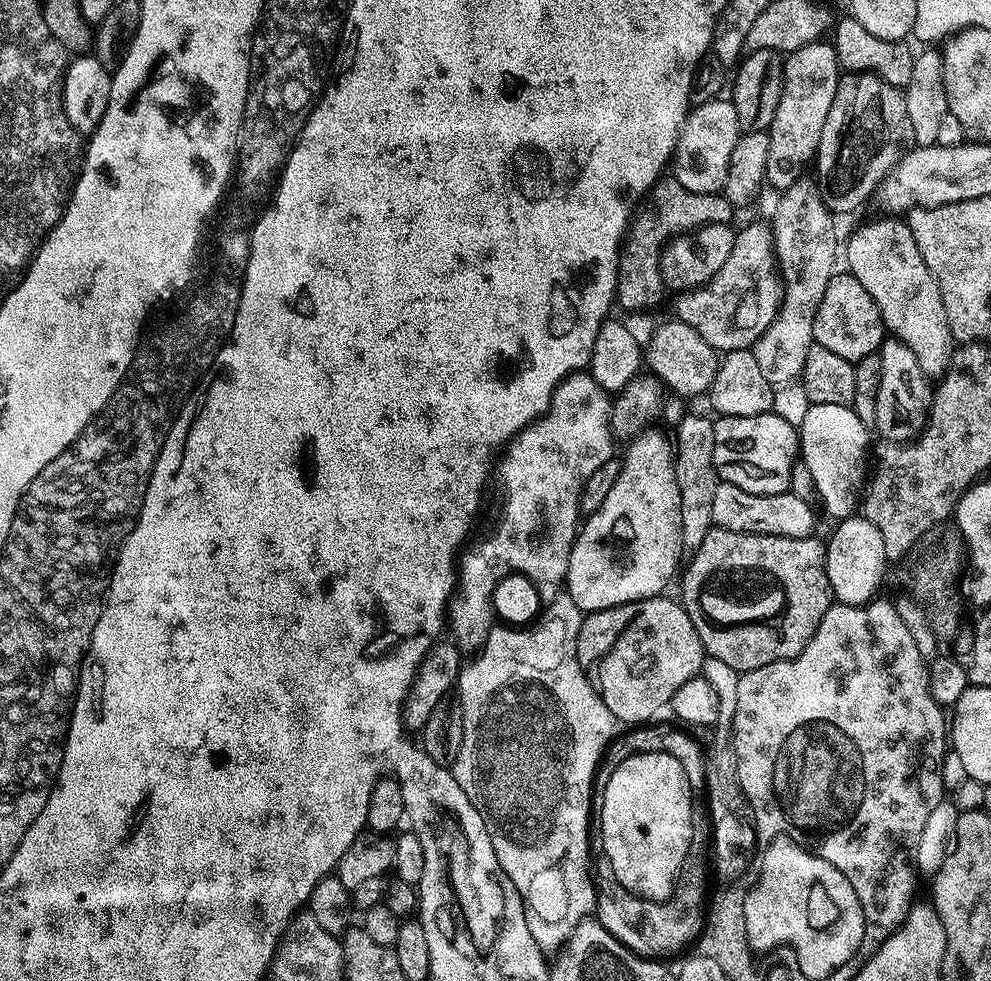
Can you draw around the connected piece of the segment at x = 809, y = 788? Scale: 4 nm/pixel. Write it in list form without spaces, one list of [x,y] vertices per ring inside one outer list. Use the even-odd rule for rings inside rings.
[[[873,598],[866,604],[833,603],[826,610],[822,622],[818,622],[818,630],[814,630],[810,642],[806,642],[806,646],[794,658],[770,662],[766,666],[758,666],[758,670],[743,673],[738,682],[738,704],[734,710],[732,726],[732,745],[736,751],[738,778],[742,790],[752,792],[744,796],[752,810],[755,827],[761,833],[773,828],[773,833],[788,836],[809,852],[815,852],[826,862],[830,862],[830,866],[842,870],[846,882],[854,886],[854,894],[858,894],[858,902],[862,906],[865,926],[859,955],[864,958],[871,956],[876,951],[877,944],[881,944],[888,933],[899,926],[914,902],[912,889],[916,886],[916,872],[911,868],[912,851],[919,846],[920,839],[924,836],[924,827],[927,826],[932,811],[940,804],[940,792],[945,791],[942,766],[946,763],[946,745],[950,740],[945,709],[930,690],[929,661],[918,654],[918,645],[914,643],[910,630],[906,630],[906,622],[902,622],[895,603],[891,599],[880,599]]]

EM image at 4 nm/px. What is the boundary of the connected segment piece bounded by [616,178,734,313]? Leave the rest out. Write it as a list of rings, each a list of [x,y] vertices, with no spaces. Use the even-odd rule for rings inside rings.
[[[675,178],[657,180],[650,193],[651,200],[652,208],[646,209],[644,213],[641,211],[633,219],[620,249],[616,304],[624,307],[625,313],[651,313],[663,302],[666,289],[660,269],[660,256],[671,241],[695,233],[705,224],[729,223],[734,215],[732,203],[722,194],[694,194],[694,190],[686,190],[686,186],[682,186],[682,182]]]

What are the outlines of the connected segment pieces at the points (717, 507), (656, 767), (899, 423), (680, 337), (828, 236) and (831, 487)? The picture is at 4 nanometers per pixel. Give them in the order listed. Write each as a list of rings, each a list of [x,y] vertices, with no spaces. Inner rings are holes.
[[[720,482],[714,490],[712,522],[715,527],[735,532],[806,538],[812,536],[816,528],[816,516],[808,503],[807,499],[795,497],[790,491],[782,494],[750,494],[738,486]]]
[[[636,752],[609,771],[602,792],[604,801],[598,804],[598,815],[602,822],[602,842],[599,847],[602,854],[610,858],[610,866],[618,882],[622,882],[626,891],[641,896],[643,900],[668,899],[676,889],[676,877],[693,844],[694,789],[686,778],[686,770],[682,770],[682,762],[678,762],[678,758],[670,758],[670,754],[665,752]]]
[[[885,338],[880,344],[882,374],[876,394],[876,426],[884,440],[908,442],[920,435],[921,428],[928,421],[928,408],[932,404],[933,385],[930,377],[918,366],[914,350],[897,338]]]
[[[679,318],[671,319],[665,324],[657,323],[653,337],[646,345],[647,371],[649,368],[653,372],[651,375],[664,388],[666,386],[680,396],[700,396],[703,392],[705,395],[714,382],[714,374],[718,370],[721,357],[716,349],[710,346],[710,342],[706,342],[702,334],[698,334],[698,330],[686,326],[686,322],[682,322]]]
[[[801,182],[790,186],[779,197],[776,213],[770,217],[776,242],[776,258],[784,281],[784,297],[776,316],[784,314],[810,314],[810,322],[814,322],[814,314],[818,314],[818,306],[822,306],[822,298],[826,294],[826,286],[834,274],[836,264],[836,232],[832,229],[833,213],[828,211],[820,201],[815,187],[811,183]]]
[[[813,404],[805,407],[802,415],[804,424],[800,436],[799,455],[809,467],[813,479],[815,495],[820,496],[820,504],[835,518],[847,518],[857,511],[862,489],[866,484],[864,459],[869,459],[870,430],[862,426],[858,414],[851,406],[822,406]]]

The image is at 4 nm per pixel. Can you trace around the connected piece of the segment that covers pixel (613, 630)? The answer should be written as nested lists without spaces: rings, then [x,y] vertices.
[[[667,595],[651,596],[648,600],[635,600],[619,604],[606,610],[587,613],[580,621],[576,653],[578,662],[588,673],[588,679],[596,685],[602,702],[614,714],[617,721],[628,726],[640,726],[655,714],[659,708],[667,709],[672,703],[678,686],[686,686],[690,678],[701,675],[706,653],[679,599],[667,600]]]

